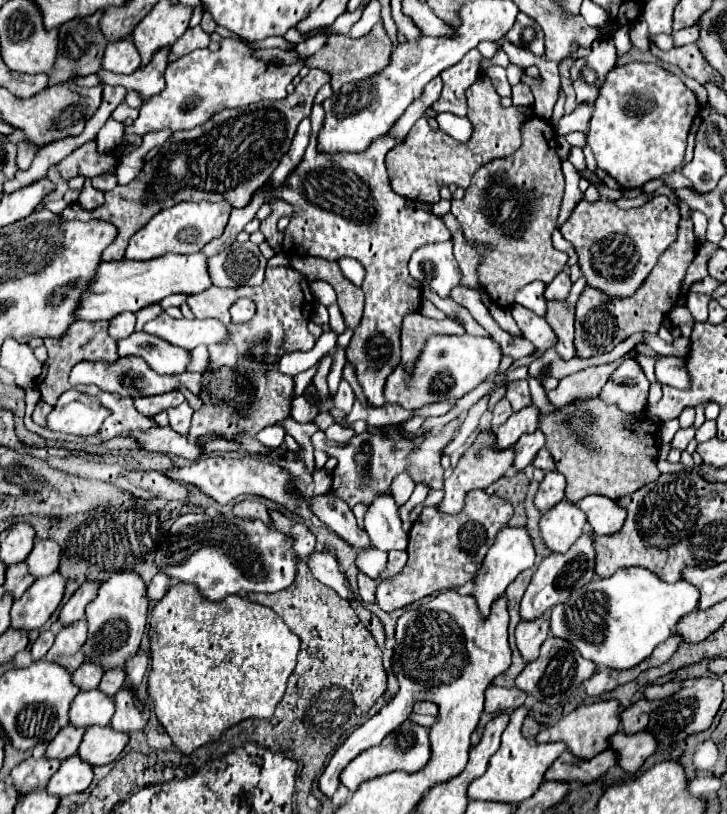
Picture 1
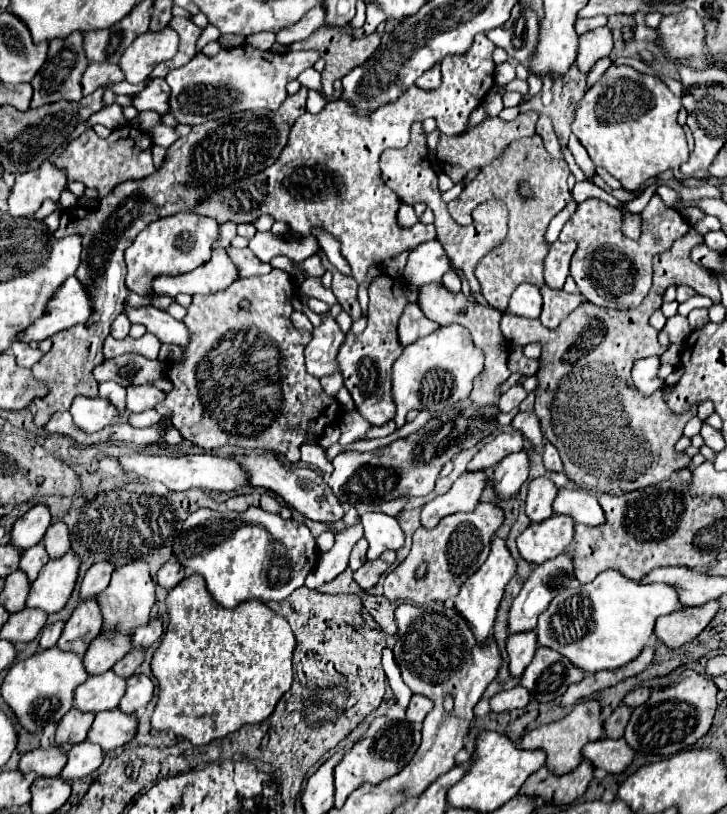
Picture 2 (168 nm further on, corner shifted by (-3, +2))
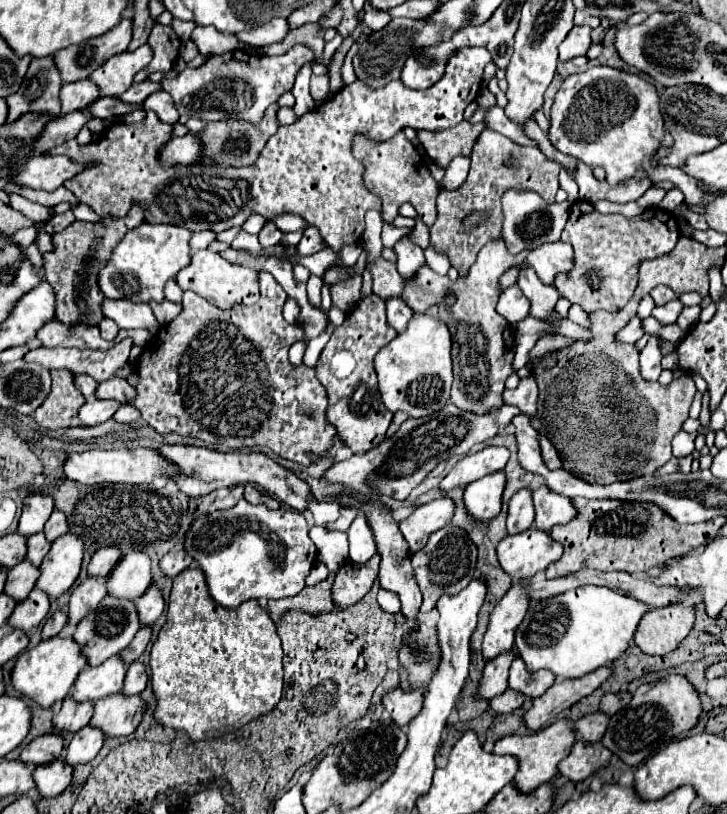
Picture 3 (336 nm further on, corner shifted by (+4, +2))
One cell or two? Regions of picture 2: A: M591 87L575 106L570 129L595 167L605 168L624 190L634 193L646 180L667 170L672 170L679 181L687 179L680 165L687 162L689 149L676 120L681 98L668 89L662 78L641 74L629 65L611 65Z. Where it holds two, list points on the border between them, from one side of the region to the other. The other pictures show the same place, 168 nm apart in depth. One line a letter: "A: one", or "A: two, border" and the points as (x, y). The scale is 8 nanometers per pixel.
A: one

